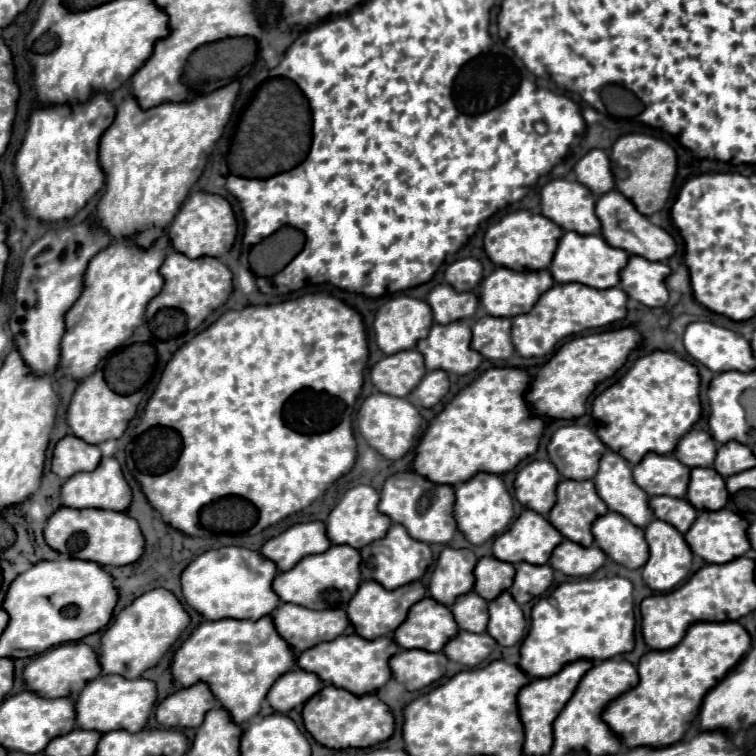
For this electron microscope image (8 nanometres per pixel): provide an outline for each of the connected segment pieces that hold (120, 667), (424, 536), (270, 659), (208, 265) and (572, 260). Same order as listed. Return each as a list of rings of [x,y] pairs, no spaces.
[[[154,589],[140,595],[130,607],[118,613],[114,623],[104,631],[100,645],[102,673],[118,673],[128,679],[140,677],[146,669],[160,663],[166,651],[178,641],[190,623],[190,615],[180,599],[168,589]]]
[[[402,471],[386,479],[380,493],[378,509],[384,515],[388,515],[394,523],[404,525],[408,529],[408,535],[412,535],[412,539],[420,539],[424,543],[446,545],[458,529],[456,515],[454,515],[454,501],[456,501],[454,487],[432,483],[430,479],[414,471]]]
[[[266,615],[258,621],[220,619],[200,623],[198,629],[194,629],[174,653],[172,675],[182,687],[190,687],[198,681],[208,683],[222,707],[230,711],[232,719],[238,725],[244,725],[260,711],[272,683],[280,675],[292,671],[294,665],[294,651],[288,647],[288,643],[284,643],[284,639],[280,639],[272,617]]]
[[[172,251],[160,267],[164,277],[164,289],[148,303],[146,319],[150,321],[160,309],[176,309],[184,315],[186,331],[194,331],[214,309],[218,309],[232,293],[232,271],[216,257],[188,259],[186,255]]]
[[[564,233],[558,243],[556,255],[550,265],[550,273],[556,283],[582,283],[596,289],[610,289],[620,283],[620,271],[628,263],[628,253],[624,249],[610,247],[602,235],[580,235],[580,233]]]

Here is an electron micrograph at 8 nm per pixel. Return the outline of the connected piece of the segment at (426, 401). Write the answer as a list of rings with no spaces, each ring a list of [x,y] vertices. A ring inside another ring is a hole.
[[[428,371],[406,399],[416,407],[434,407],[448,393],[448,389],[450,383],[444,371]]]

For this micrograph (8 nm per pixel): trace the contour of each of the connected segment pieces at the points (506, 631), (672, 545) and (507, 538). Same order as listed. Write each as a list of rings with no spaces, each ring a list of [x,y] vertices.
[[[508,591],[490,603],[490,623],[486,633],[492,635],[502,647],[512,647],[522,641],[526,617]]]
[[[654,519],[646,527],[650,559],[644,565],[644,581],[654,591],[670,591],[690,573],[692,551],[684,535],[670,523]]]
[[[524,509],[508,531],[494,539],[494,557],[508,563],[548,563],[554,547],[562,543],[562,533],[540,513]]]

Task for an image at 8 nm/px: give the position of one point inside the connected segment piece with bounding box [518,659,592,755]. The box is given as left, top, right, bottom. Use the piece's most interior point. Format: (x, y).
(541, 700)

